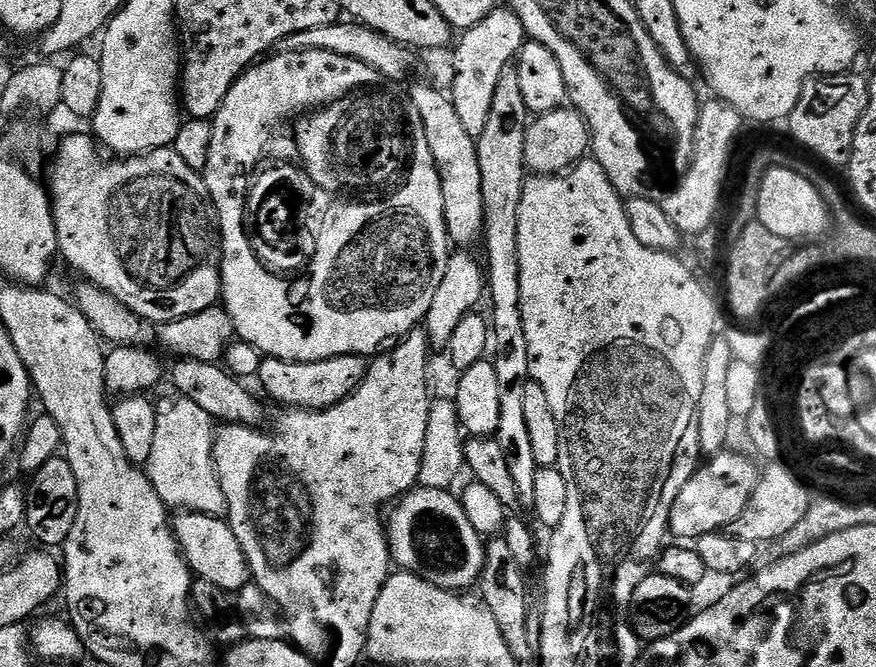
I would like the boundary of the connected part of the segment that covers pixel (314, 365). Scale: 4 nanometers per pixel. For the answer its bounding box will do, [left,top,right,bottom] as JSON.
[258,356,369,410]

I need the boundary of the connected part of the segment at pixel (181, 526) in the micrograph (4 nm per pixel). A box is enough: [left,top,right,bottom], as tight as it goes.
[174,512,252,594]

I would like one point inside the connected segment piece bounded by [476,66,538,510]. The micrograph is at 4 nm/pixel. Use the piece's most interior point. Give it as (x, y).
(500, 147)

